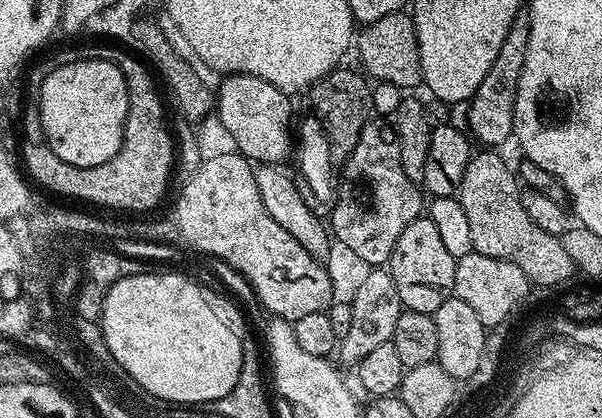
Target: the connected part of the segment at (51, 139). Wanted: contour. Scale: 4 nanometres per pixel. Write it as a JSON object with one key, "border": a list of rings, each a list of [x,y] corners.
{"border":[[[75,60],[43,74],[38,90],[40,118],[46,143],[58,159],[74,167],[98,167],[98,163],[114,159],[118,147],[122,147],[128,88],[122,71],[114,63]]]}

